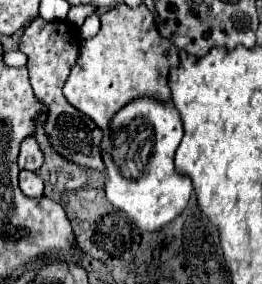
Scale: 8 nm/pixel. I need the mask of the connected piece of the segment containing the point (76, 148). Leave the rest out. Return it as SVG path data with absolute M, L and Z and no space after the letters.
M37 17L25 29L25 33L21 37L21 43L19 43L19 49L29 57L27 69L29 69L29 79L31 79L33 93L47 109L45 111L47 119L43 123L43 129L45 129L47 137L51 139L53 149L57 149L57 153L61 153L61 157L65 157L67 161L73 161L81 167L105 171L105 165L103 165L103 159L101 159L103 131L95 125L93 119L89 119L79 109L69 105L69 101L65 99L65 95L61 91L71 67L77 61L79 47L81 47L79 41L77 41L77 29L73 27L73 39L71 39L69 31L71 31L69 23L45 21L45 19Z

